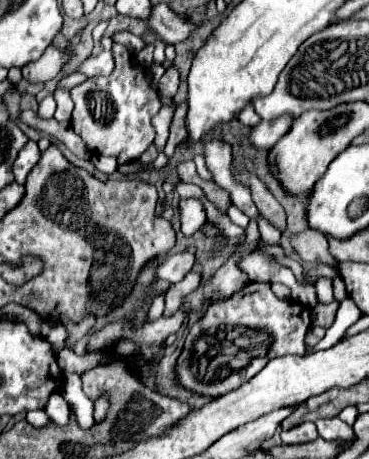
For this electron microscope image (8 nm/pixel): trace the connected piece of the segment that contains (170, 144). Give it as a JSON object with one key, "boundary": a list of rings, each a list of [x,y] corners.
{"boundary":[[[182,103],[176,107],[170,127],[169,136],[164,147],[164,154],[168,158],[172,158],[175,153],[175,147],[178,143],[185,140],[187,137],[187,130],[185,128],[185,116],[187,113],[187,104]]]}

